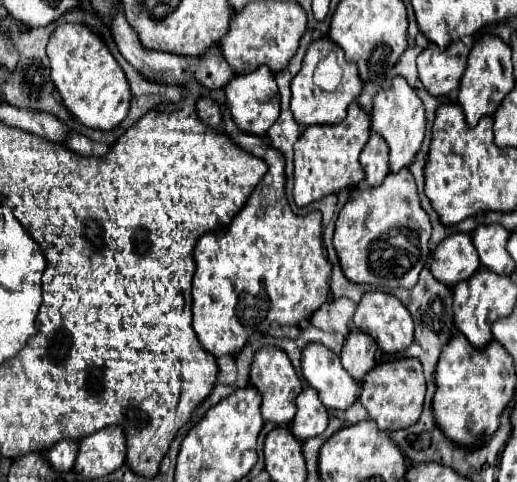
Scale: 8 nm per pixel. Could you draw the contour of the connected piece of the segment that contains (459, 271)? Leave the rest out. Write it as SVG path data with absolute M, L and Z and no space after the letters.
M457 232L447 236L431 254L431 274L443 282L445 286L453 288L457 282L471 278L473 272L481 266L479 254L471 242L469 234Z

